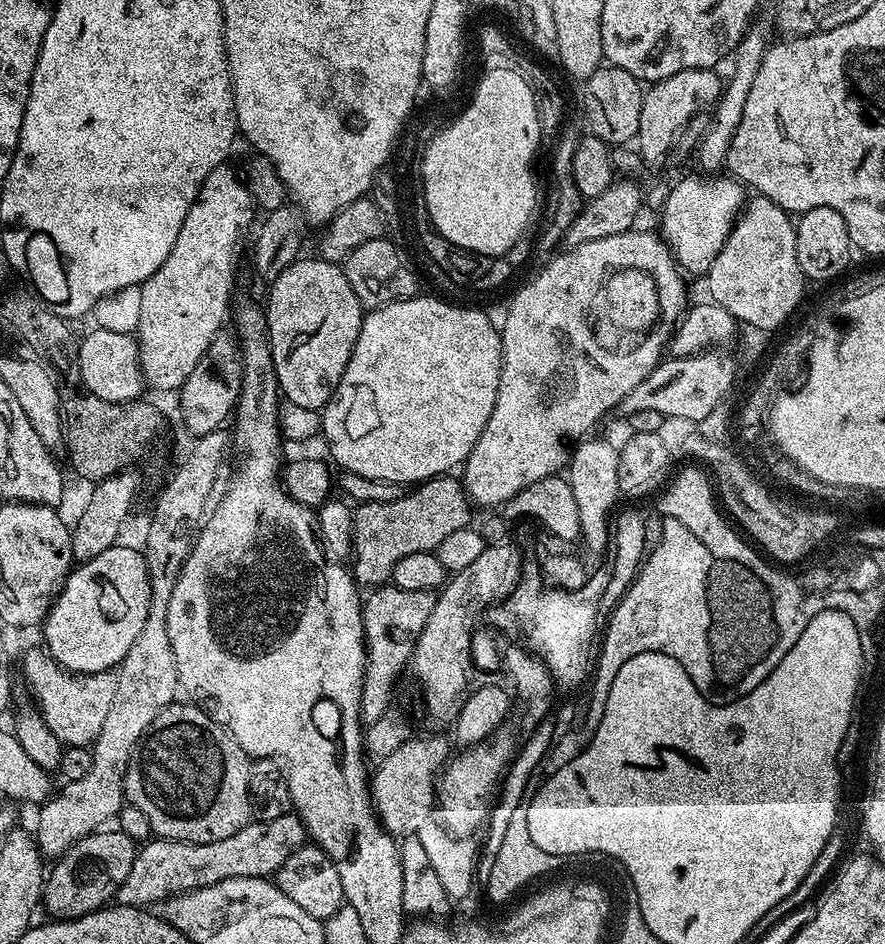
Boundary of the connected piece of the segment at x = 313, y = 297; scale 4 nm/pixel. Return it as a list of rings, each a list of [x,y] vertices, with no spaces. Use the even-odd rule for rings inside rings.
[[[297,258],[290,266],[286,266],[286,270],[282,270],[282,274],[270,281],[269,288],[272,289],[268,292],[268,304],[266,303],[268,345],[276,375],[276,387],[280,389],[283,399],[294,402],[294,406],[320,410],[331,400],[338,382],[342,382],[346,362],[350,362],[350,354],[354,350],[354,342],[358,342],[358,330],[366,312],[341,265],[319,258],[304,259]]]

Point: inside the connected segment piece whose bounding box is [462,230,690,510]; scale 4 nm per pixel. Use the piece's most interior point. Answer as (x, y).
(576, 339)

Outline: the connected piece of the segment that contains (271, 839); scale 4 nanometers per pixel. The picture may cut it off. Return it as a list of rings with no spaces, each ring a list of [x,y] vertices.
[[[295,814],[263,822],[250,822],[238,834],[222,838],[222,842],[187,844],[181,840],[152,838],[137,851],[134,866],[126,874],[126,882],[116,891],[115,903],[131,908],[144,908],[163,902],[179,892],[189,892],[202,886],[214,886],[214,882],[226,882],[226,878],[275,877],[276,872],[306,843],[304,823]]]

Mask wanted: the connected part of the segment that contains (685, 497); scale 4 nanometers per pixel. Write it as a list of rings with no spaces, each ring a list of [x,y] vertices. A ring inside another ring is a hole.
[[[699,467],[696,468],[688,468],[681,476],[673,475],[671,477],[670,483],[667,485],[667,488],[669,488],[666,488],[663,493],[665,512],[677,517],[678,522],[682,522],[682,526],[686,526],[686,530],[692,536],[692,539],[705,547],[706,554],[724,552],[728,558],[736,558],[736,560],[748,564],[750,568],[754,568],[764,578],[764,564],[761,564],[760,560],[756,559],[752,552],[749,552],[751,543],[727,519],[724,521],[720,517],[721,509],[718,507],[718,500],[714,495],[713,481],[707,475],[704,477],[699,472],[699,470],[701,471]],[[716,504],[718,509],[716,509]]]

